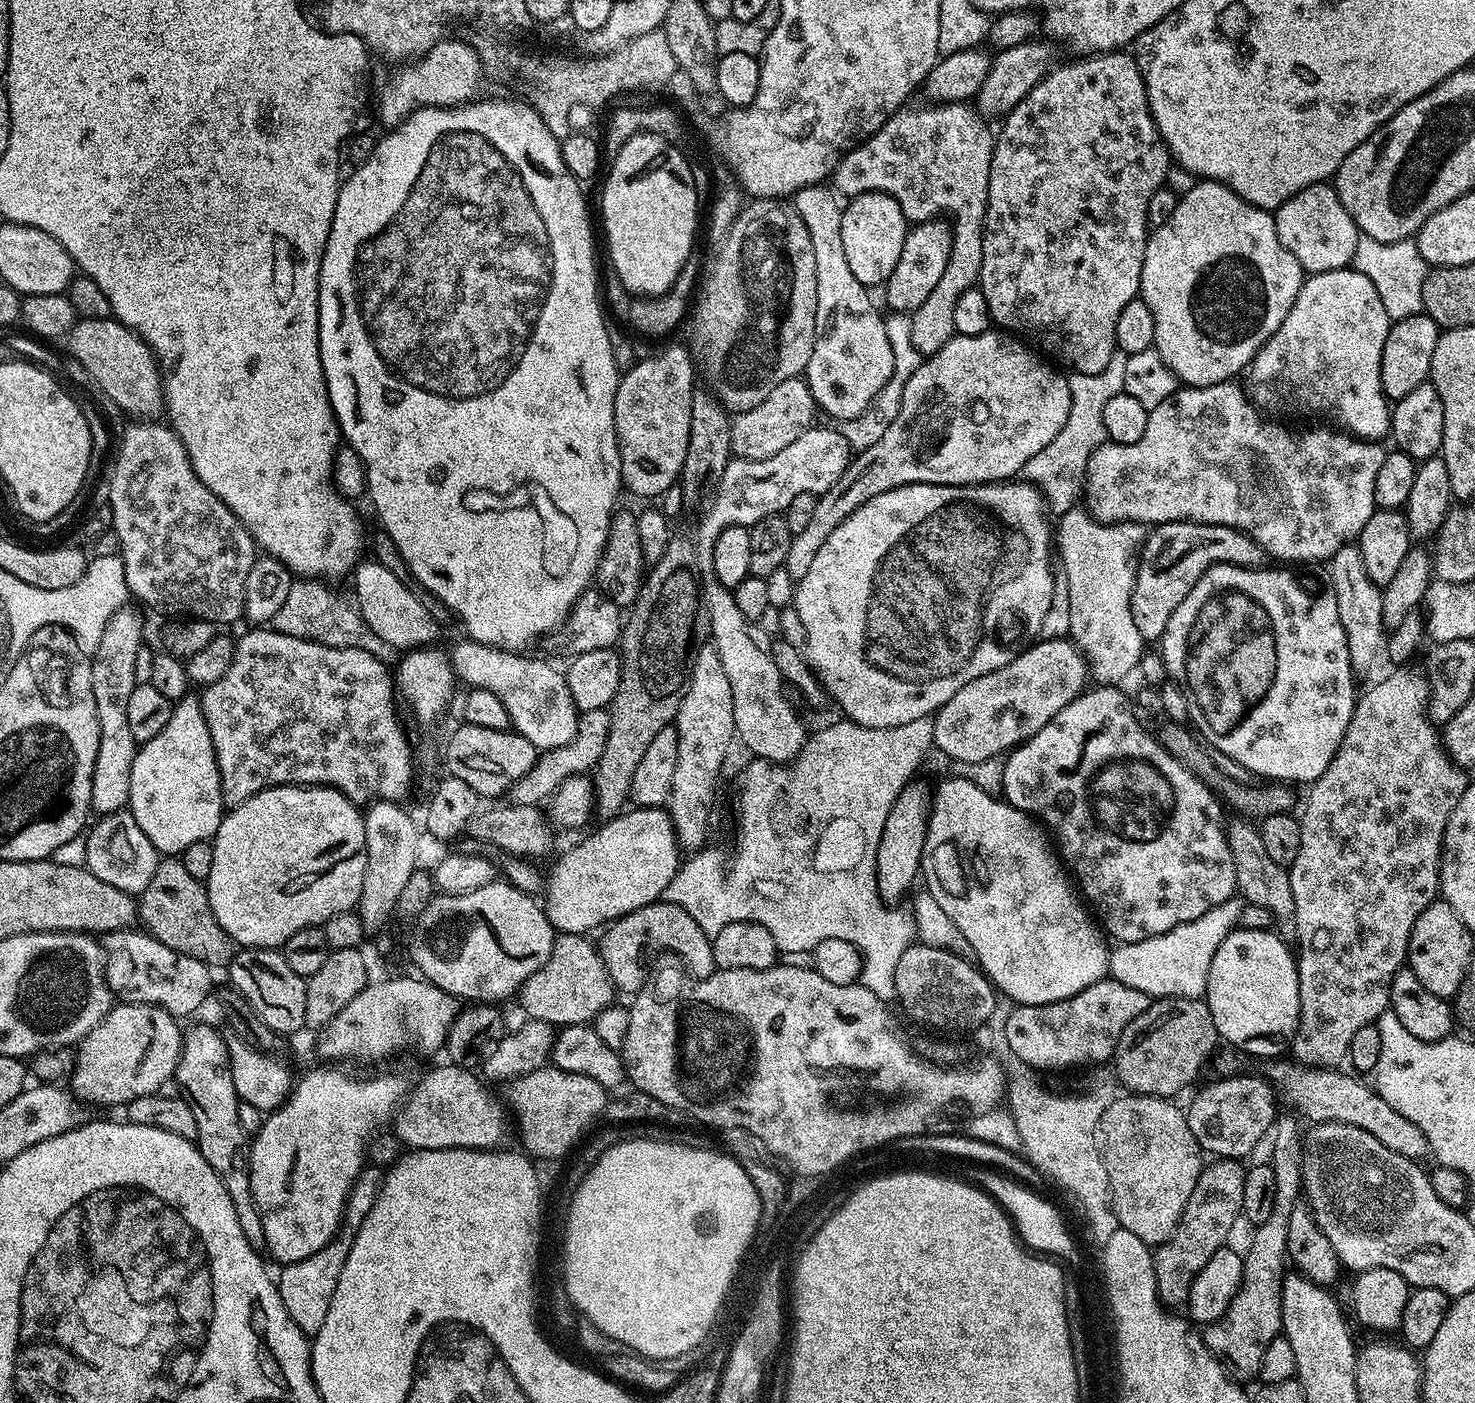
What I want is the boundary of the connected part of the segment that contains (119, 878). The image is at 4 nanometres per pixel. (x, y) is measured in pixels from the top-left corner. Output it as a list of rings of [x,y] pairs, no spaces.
[[[131,811],[116,812],[114,815],[99,819],[92,834],[87,835],[86,866],[96,877],[117,886],[123,892],[139,894],[144,892],[153,877],[160,861],[160,854],[145,832],[138,826]]]

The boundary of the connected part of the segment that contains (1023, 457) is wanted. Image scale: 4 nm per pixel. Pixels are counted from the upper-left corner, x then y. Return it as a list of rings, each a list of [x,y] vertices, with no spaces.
[[[989,330],[977,336],[953,335],[952,339],[946,342],[946,346],[942,346],[937,352],[933,352],[931,356],[921,359],[918,370],[914,370],[914,374],[910,374],[910,382],[906,382],[906,390],[902,390],[902,406],[898,406],[898,418],[894,418],[894,422],[890,422],[890,430],[886,430],[886,434],[882,434],[882,438],[878,438],[878,442],[874,442],[874,446],[868,448],[872,451],[872,468],[870,468],[870,474],[868,474],[864,486],[860,486],[860,482],[854,484],[852,490],[842,494],[838,498],[838,502],[828,512],[824,512],[823,502],[822,506],[816,506],[814,518],[810,518],[810,526],[805,526],[801,532],[793,535],[790,554],[786,554],[786,562],[783,566],[789,572],[790,580],[798,582],[802,578],[806,578],[806,570],[810,566],[810,562],[814,562],[814,554],[818,554],[818,550],[822,550],[822,542],[826,542],[826,538],[830,538],[832,531],[850,514],[854,514],[854,510],[858,510],[858,506],[862,506],[870,498],[874,498],[878,494],[889,492],[895,488],[901,488],[907,484],[971,486],[989,482],[1004,482],[1020,473],[1030,458],[1033,458],[1044,447],[1050,445],[1054,438],[1058,438],[1058,430],[1062,430],[1062,426],[1066,426],[1066,418],[1070,418],[1070,386],[1068,385],[1068,376],[1063,371],[1053,367],[1047,359],[1044,359],[1044,361],[1039,360],[1039,358],[1044,359],[1037,355],[1023,339],[1017,338],[1012,334],[1005,334],[1000,330]]]

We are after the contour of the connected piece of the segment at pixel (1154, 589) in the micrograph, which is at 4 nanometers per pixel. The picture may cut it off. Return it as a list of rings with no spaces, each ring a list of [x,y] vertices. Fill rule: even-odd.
[[[1175,520],[1173,524],[1158,524],[1151,529],[1148,541],[1140,552],[1140,560],[1136,564],[1136,581],[1132,587],[1132,617],[1134,626],[1138,626],[1138,634],[1146,642],[1159,641],[1166,630],[1166,622],[1170,622],[1170,614],[1178,610],[1178,604],[1186,594],[1202,578],[1206,570],[1215,564],[1238,564],[1241,566],[1260,566],[1265,563],[1266,553],[1252,537],[1237,528],[1222,526],[1221,524],[1193,524],[1182,520]]]

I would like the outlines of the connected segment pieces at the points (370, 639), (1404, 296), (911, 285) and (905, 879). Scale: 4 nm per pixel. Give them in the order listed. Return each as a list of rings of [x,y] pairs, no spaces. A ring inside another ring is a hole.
[[[300,578],[292,583],[286,603],[270,621],[271,627],[290,638],[302,638],[331,648],[361,648],[363,652],[369,652],[382,661],[391,661],[394,649],[382,642],[382,638],[378,638],[378,634],[374,634],[370,626],[366,626],[359,611],[349,601],[348,605],[342,597],[335,596],[324,584],[327,583],[316,578]]]
[[[1361,235],[1358,250],[1354,250],[1351,267],[1366,274],[1366,278],[1370,278],[1370,282],[1374,282],[1374,290],[1378,290],[1378,294],[1386,306],[1389,321],[1395,322],[1402,318],[1419,316],[1424,312],[1422,286],[1426,282],[1430,266],[1418,250],[1415,239],[1409,238],[1387,244]]]
[[[920,224],[909,227],[908,237],[902,242],[902,254],[898,254],[898,266],[883,285],[884,300],[896,312],[911,314],[926,302],[934,285],[946,274],[946,262],[952,253],[952,229],[944,224]]]
[[[909,782],[900,789],[894,806],[886,814],[886,826],[882,826],[882,838],[878,842],[876,855],[876,885],[884,903],[896,906],[900,899],[912,888],[922,872],[926,834],[928,833],[928,814],[932,811],[930,788],[924,784]]]

